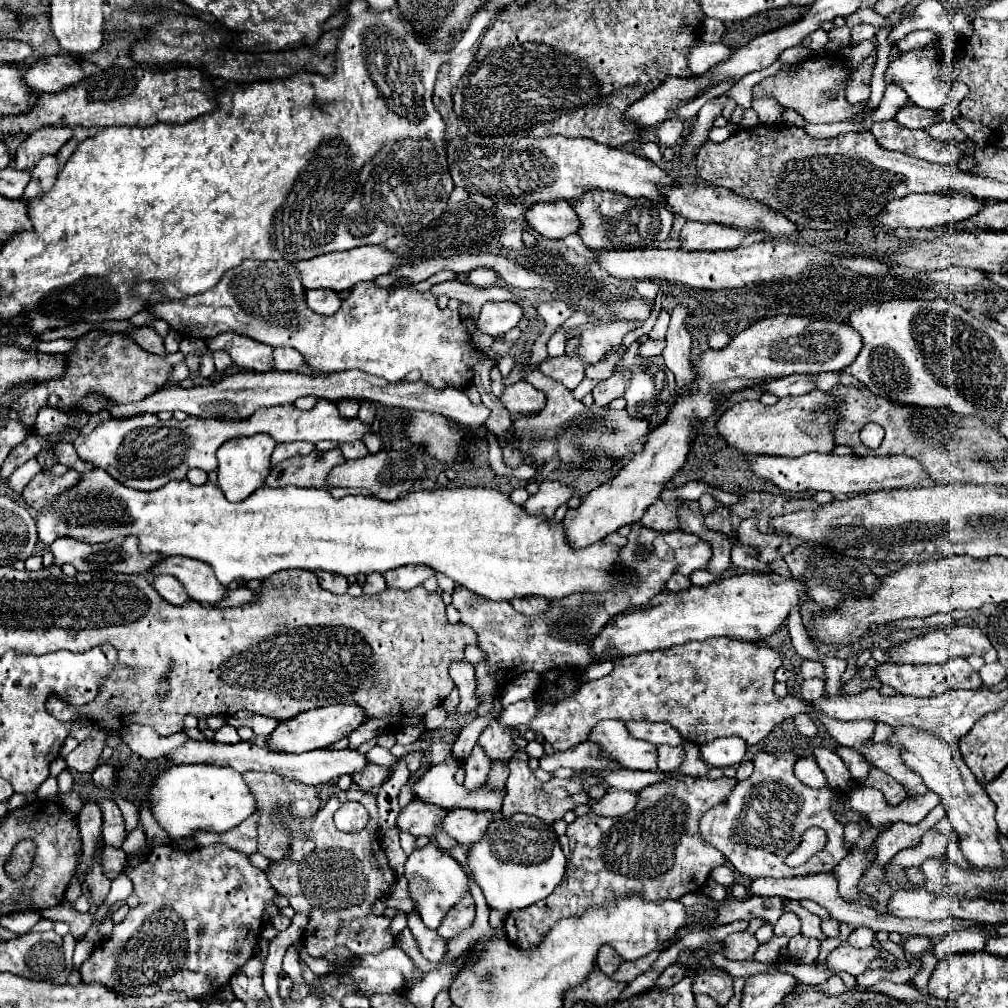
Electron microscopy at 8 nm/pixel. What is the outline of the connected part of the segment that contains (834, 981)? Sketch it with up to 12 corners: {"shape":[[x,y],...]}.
{"shape":[[839,975],[831,977],[823,985],[819,985],[829,995],[845,993],[843,985]]}

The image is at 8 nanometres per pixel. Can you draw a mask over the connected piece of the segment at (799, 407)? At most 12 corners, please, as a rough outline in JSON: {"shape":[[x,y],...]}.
{"shape":[[823,391],[735,403],[715,429],[743,453],[831,453]]}

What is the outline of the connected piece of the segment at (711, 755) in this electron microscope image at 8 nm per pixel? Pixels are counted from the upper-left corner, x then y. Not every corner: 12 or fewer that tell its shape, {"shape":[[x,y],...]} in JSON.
{"shape":[[721,737],[701,745],[711,767],[745,761],[749,747],[741,737]]}

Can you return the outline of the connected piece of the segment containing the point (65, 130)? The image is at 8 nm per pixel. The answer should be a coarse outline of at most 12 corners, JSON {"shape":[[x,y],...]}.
{"shape":[[41,127],[17,149],[13,165],[33,169],[73,137],[71,127]]}

